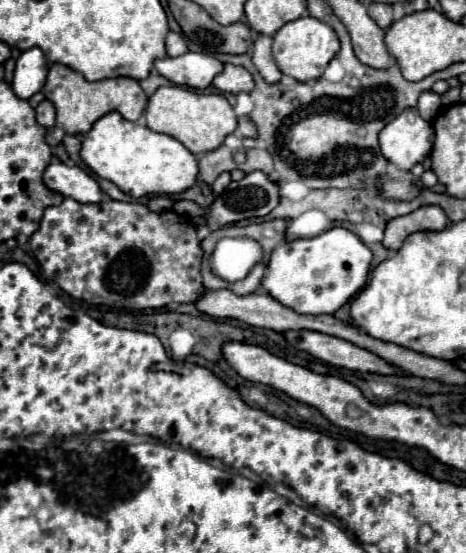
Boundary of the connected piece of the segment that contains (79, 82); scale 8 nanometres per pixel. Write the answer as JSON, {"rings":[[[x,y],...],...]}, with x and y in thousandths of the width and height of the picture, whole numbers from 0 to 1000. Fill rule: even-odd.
{"rings":[[[112,118],[103,128],[99,154],[90,161],[103,183],[120,193],[120,226],[129,226],[146,244],[180,244],[193,237],[202,219],[219,208],[253,201],[275,219],[296,219],[318,190],[318,175],[296,154],[292,143],[279,139],[249,139],[249,143],[219,143],[219,146],[185,146],[172,132],[155,128],[142,118]]]}

